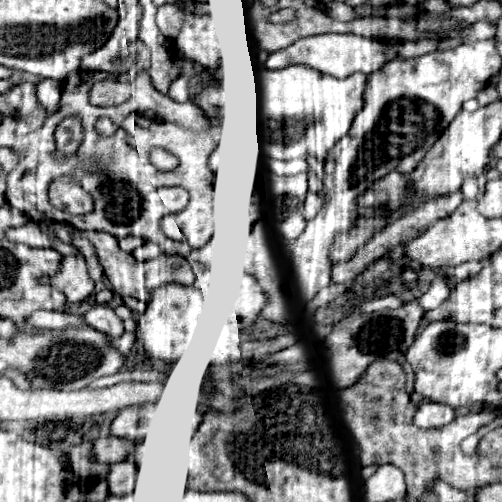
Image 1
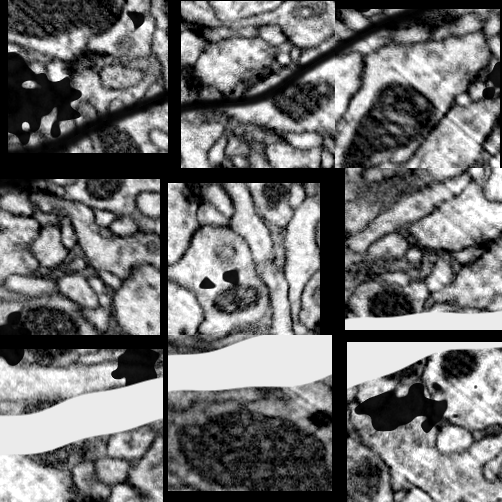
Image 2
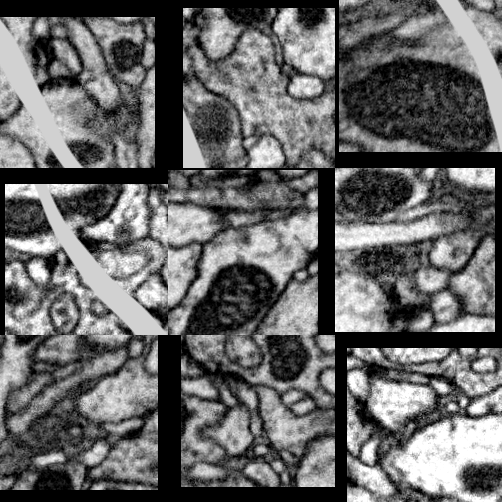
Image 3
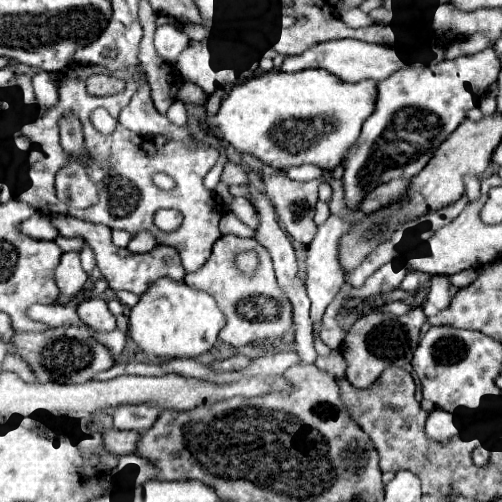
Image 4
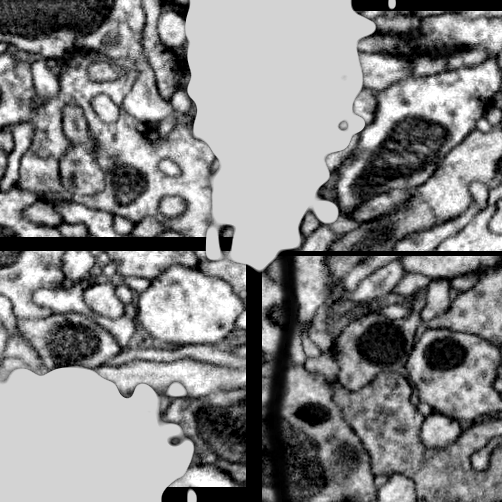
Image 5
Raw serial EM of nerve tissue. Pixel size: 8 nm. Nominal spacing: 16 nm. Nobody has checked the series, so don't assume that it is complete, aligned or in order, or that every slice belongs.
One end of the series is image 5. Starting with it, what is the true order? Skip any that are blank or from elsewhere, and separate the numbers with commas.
5, 4, 2, 1, 3

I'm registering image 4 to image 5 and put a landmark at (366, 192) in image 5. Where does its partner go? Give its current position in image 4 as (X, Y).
(368, 182)

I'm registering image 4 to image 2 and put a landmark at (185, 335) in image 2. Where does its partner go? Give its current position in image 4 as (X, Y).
(193, 366)

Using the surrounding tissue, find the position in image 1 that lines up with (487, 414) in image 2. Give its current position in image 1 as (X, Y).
(472, 391)

